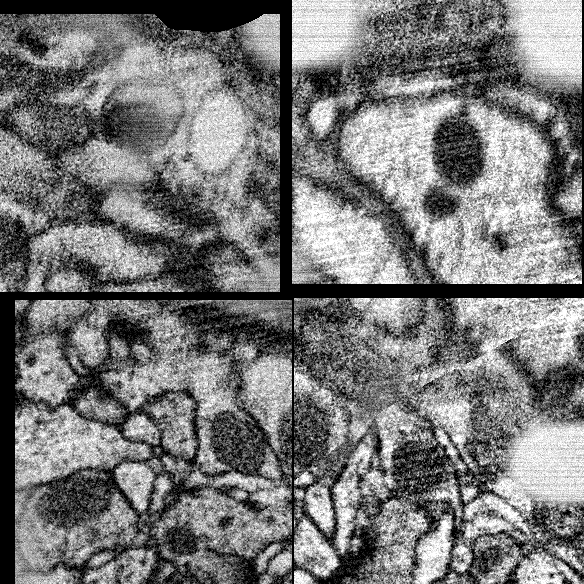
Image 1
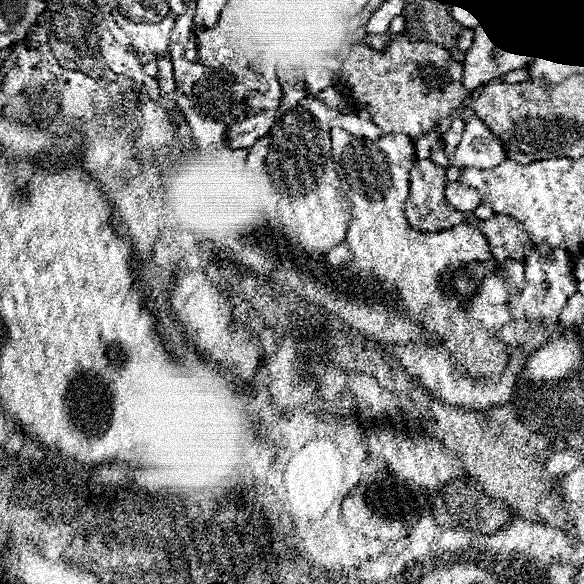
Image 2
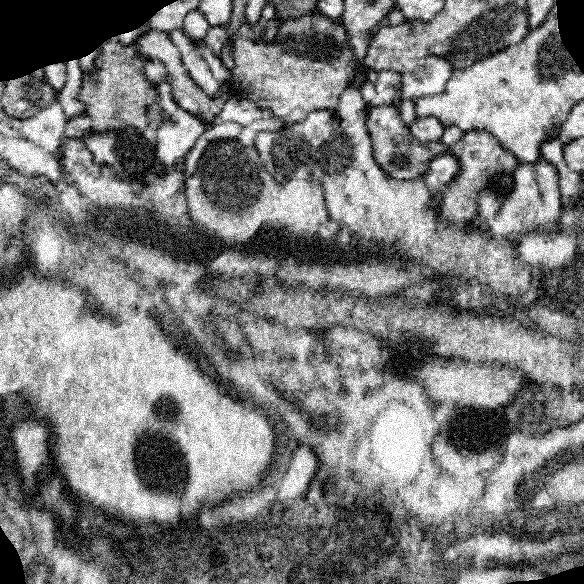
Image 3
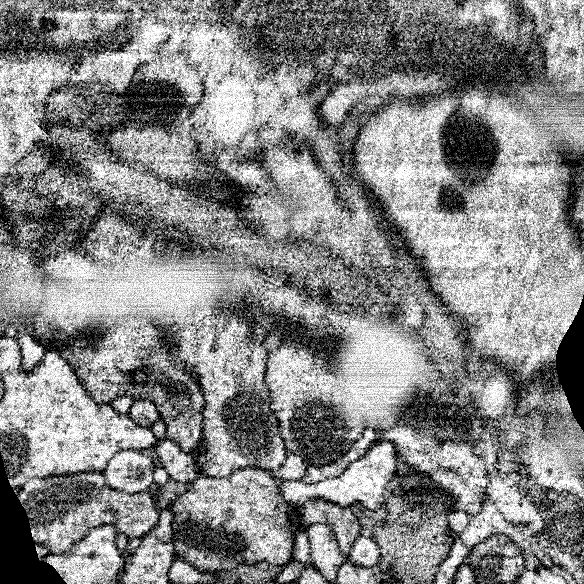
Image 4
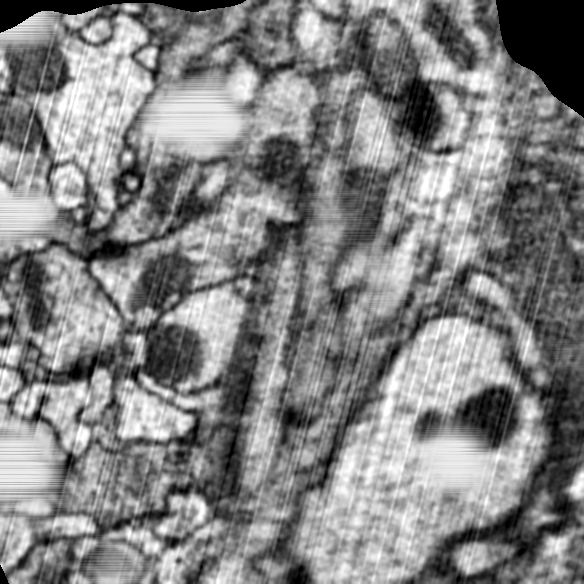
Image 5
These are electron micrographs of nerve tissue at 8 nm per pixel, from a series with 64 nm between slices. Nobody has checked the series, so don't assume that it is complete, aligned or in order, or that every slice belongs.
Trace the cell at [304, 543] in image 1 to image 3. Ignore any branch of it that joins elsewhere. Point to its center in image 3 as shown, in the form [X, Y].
[216, 36]

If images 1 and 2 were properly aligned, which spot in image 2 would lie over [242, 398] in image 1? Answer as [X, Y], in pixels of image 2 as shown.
[356, 213]

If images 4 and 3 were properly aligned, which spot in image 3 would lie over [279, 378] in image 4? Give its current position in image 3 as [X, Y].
[307, 199]

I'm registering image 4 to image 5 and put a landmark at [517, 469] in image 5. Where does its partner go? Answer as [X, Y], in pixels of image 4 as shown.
[527, 137]

